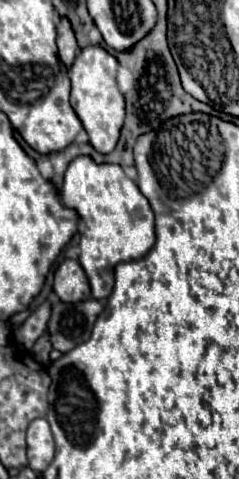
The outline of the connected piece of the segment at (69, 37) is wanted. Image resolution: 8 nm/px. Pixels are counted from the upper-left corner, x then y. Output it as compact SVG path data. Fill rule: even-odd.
M61 18L59 26L57 26L57 48L59 48L59 58L61 62L71 68L71 64L75 62L77 58L77 52L79 52L79 46L77 46L77 40L75 40L75 34L69 26L69 20Z

